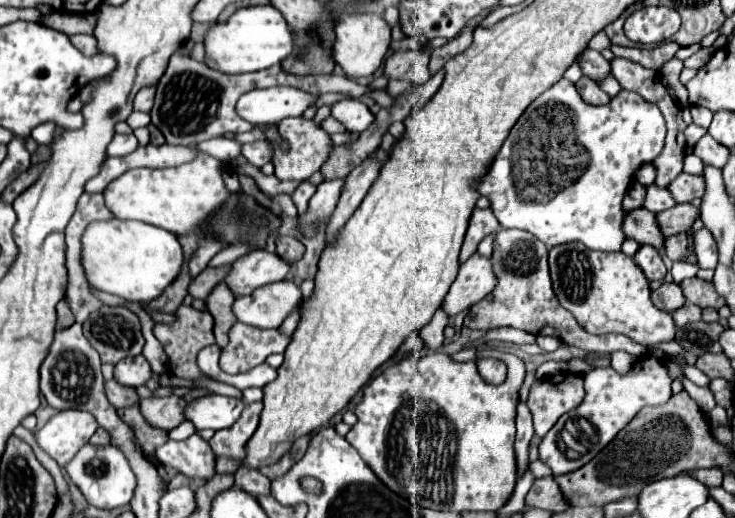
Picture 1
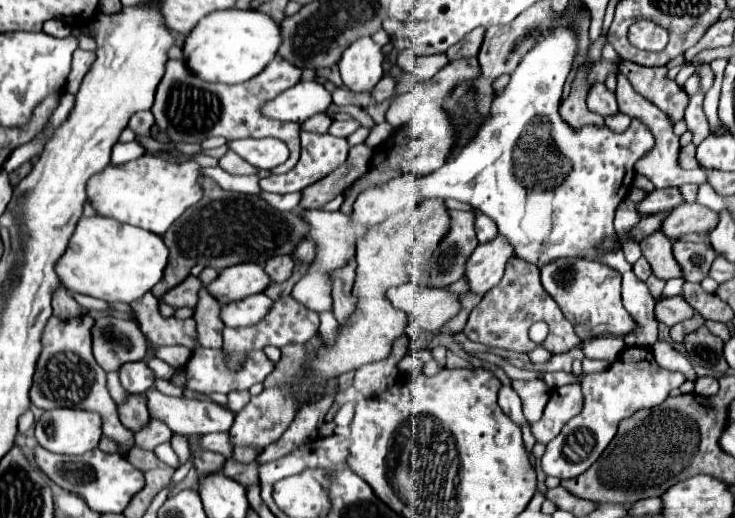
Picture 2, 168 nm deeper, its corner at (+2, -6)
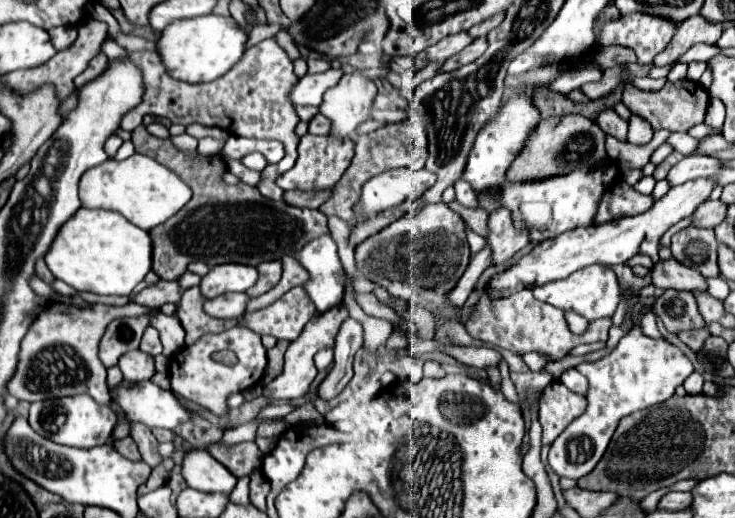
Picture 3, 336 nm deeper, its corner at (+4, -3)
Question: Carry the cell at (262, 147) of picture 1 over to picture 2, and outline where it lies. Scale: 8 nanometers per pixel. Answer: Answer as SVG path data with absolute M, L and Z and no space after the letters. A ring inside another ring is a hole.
M235 139L229 149L259 169L273 169L289 157L287 145L279 139Z

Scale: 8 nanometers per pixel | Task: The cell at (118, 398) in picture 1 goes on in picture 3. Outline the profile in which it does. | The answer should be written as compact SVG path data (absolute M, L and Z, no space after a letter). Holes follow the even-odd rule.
M131 422L131 438L137 442L139 450L141 450L141 456L143 460L153 468L157 466L163 458L157 454L157 440L151 432L149 426L145 424L139 424L139 422Z

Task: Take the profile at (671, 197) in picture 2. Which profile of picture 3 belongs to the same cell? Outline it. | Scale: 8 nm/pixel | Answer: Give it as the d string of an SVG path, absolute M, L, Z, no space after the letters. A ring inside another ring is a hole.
M619 182L605 194L605 202L601 204L601 210L597 212L597 224L623 218L623 216L635 216L643 214L653 206L653 196L637 192L627 182Z

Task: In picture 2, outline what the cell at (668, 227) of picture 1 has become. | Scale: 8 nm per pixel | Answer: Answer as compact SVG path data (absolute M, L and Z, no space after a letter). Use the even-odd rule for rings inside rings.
M683 203L671 211L663 223L663 233L667 237L683 237L687 233L709 233L719 223L719 213L699 205Z

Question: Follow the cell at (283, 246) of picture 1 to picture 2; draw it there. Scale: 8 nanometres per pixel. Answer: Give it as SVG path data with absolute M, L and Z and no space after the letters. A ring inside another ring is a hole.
M279 255L279 257L271 257L265 263L265 271L271 277L271 283L283 283L291 277L295 267L295 261L289 255Z

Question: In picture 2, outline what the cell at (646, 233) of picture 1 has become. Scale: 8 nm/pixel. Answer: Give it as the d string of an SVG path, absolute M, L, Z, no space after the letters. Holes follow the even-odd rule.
M661 231L647 237L641 245L641 251L643 251L643 257L649 261L651 271L657 279L663 279L663 281L669 281L673 277L683 279L681 267L671 253L671 241Z

